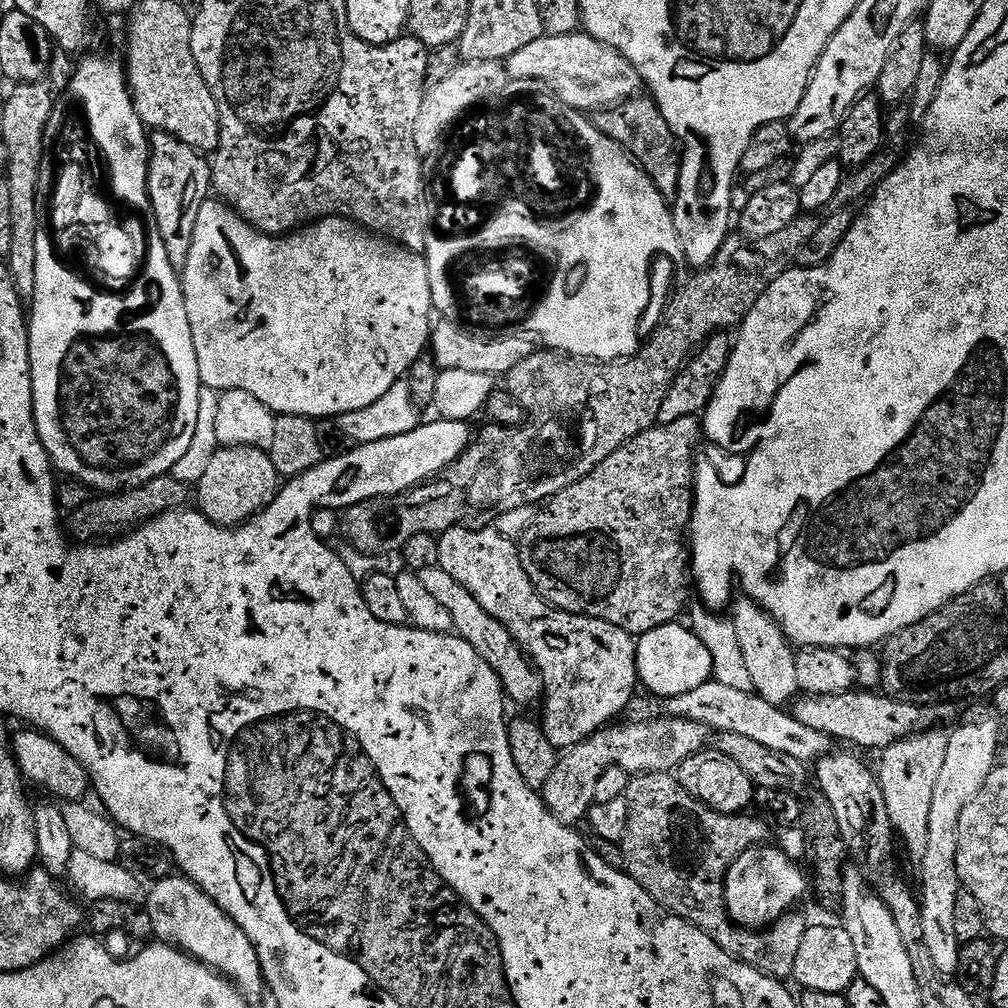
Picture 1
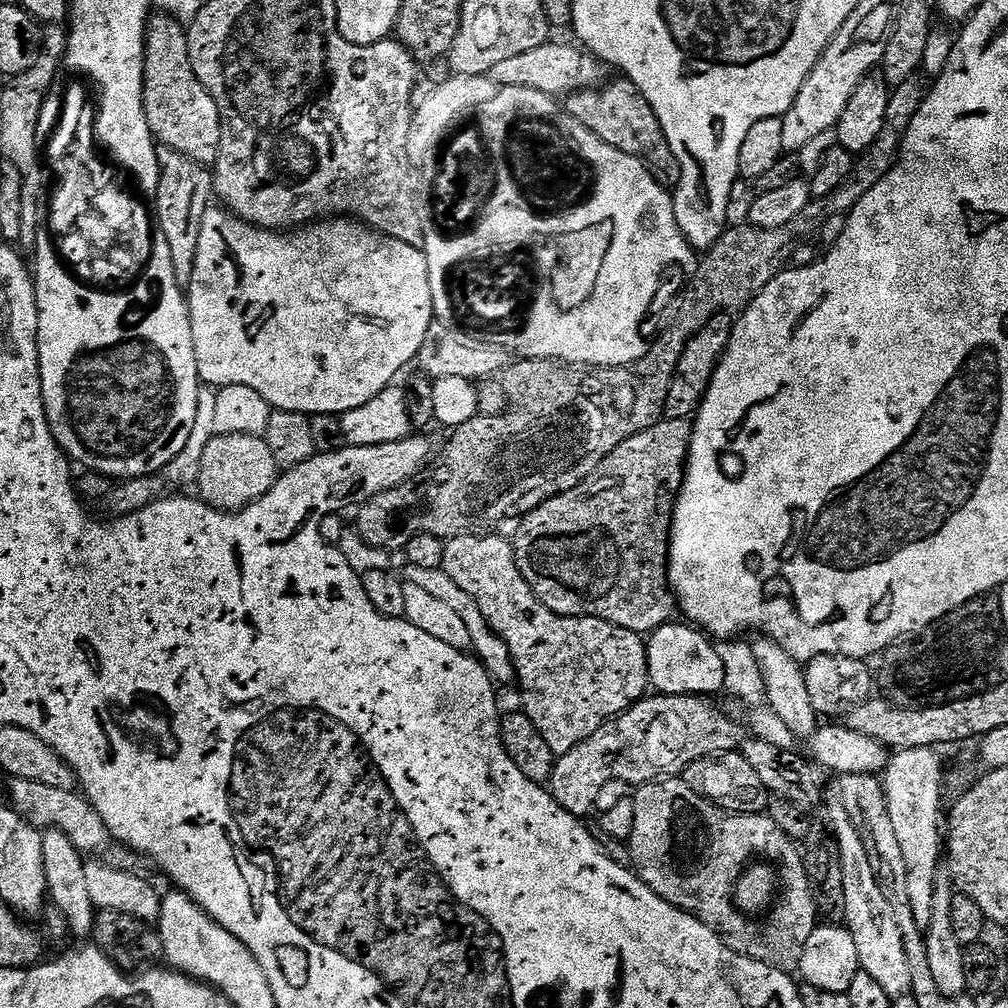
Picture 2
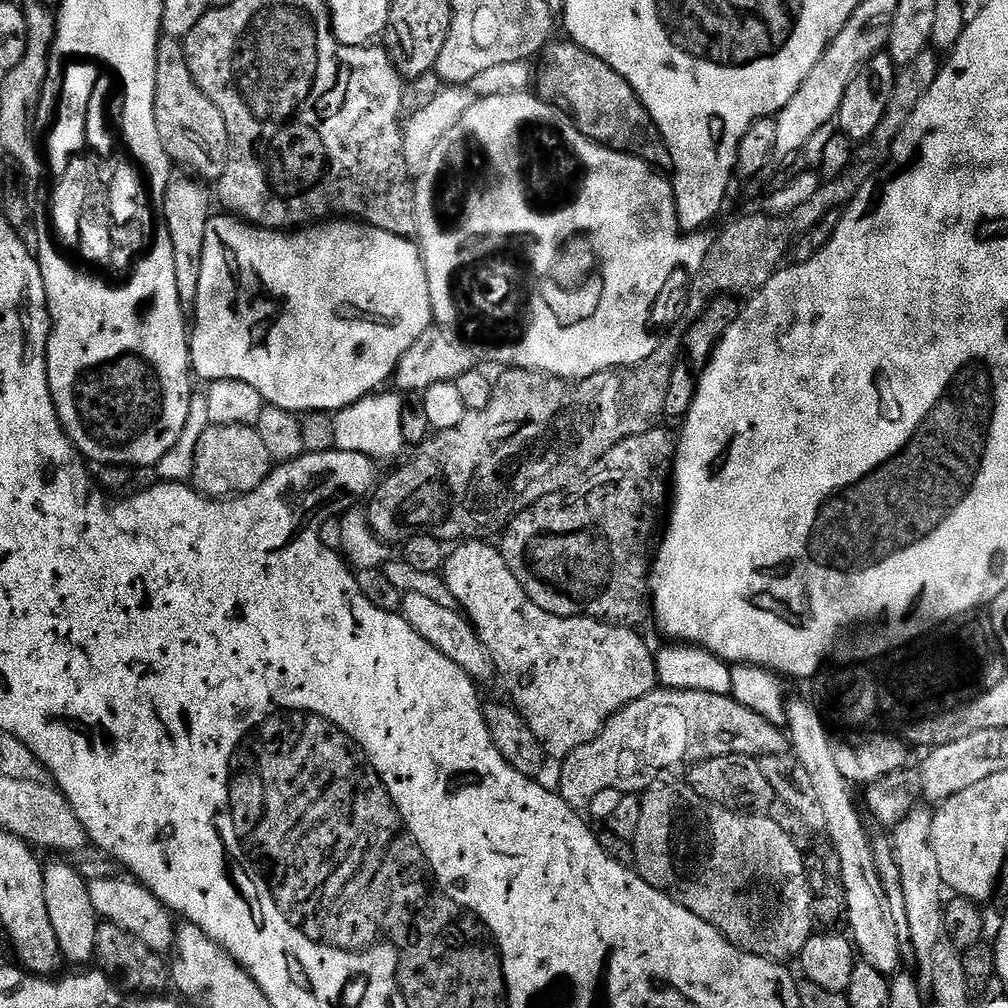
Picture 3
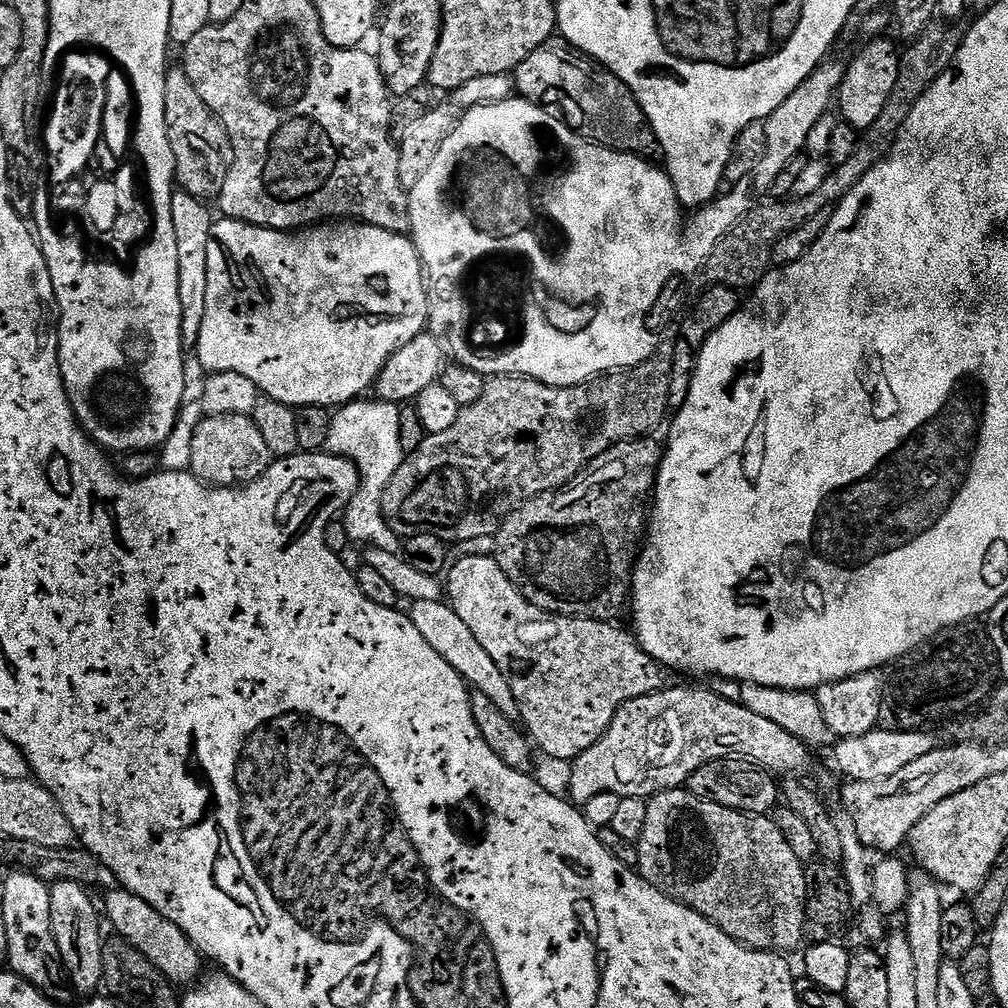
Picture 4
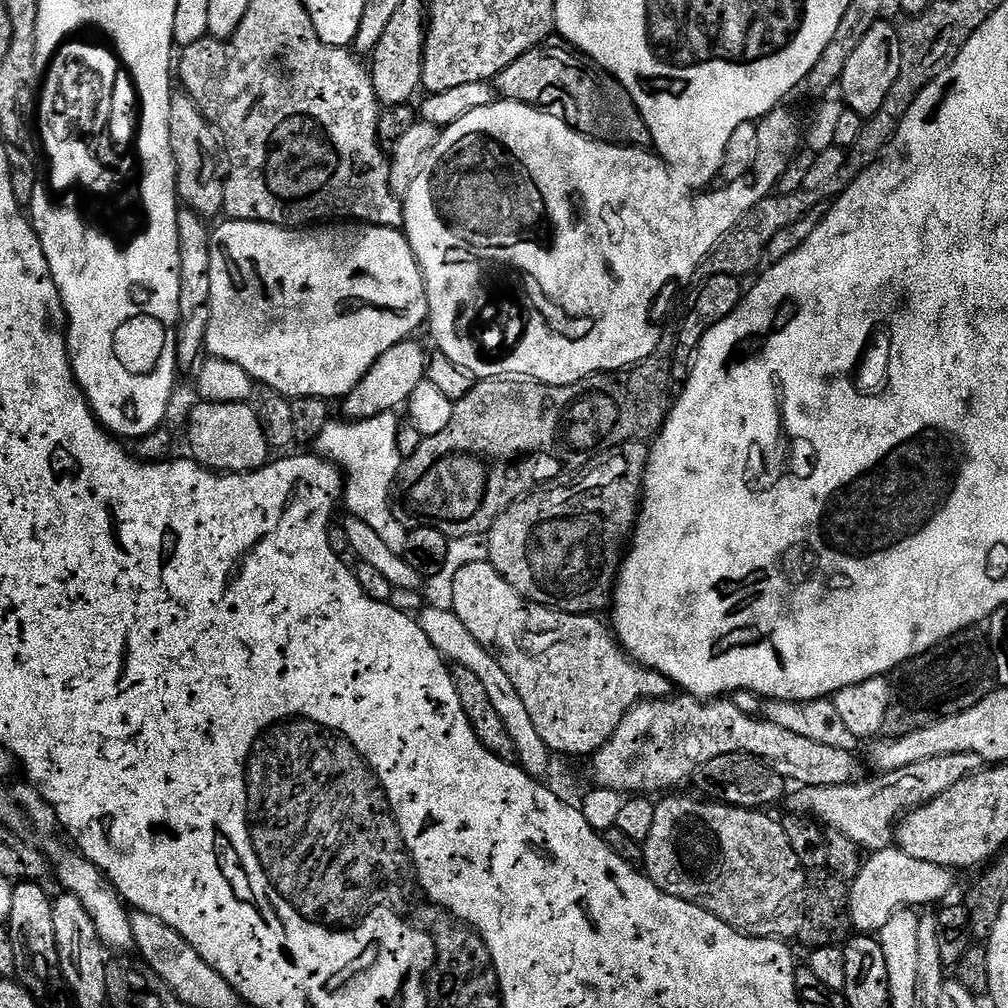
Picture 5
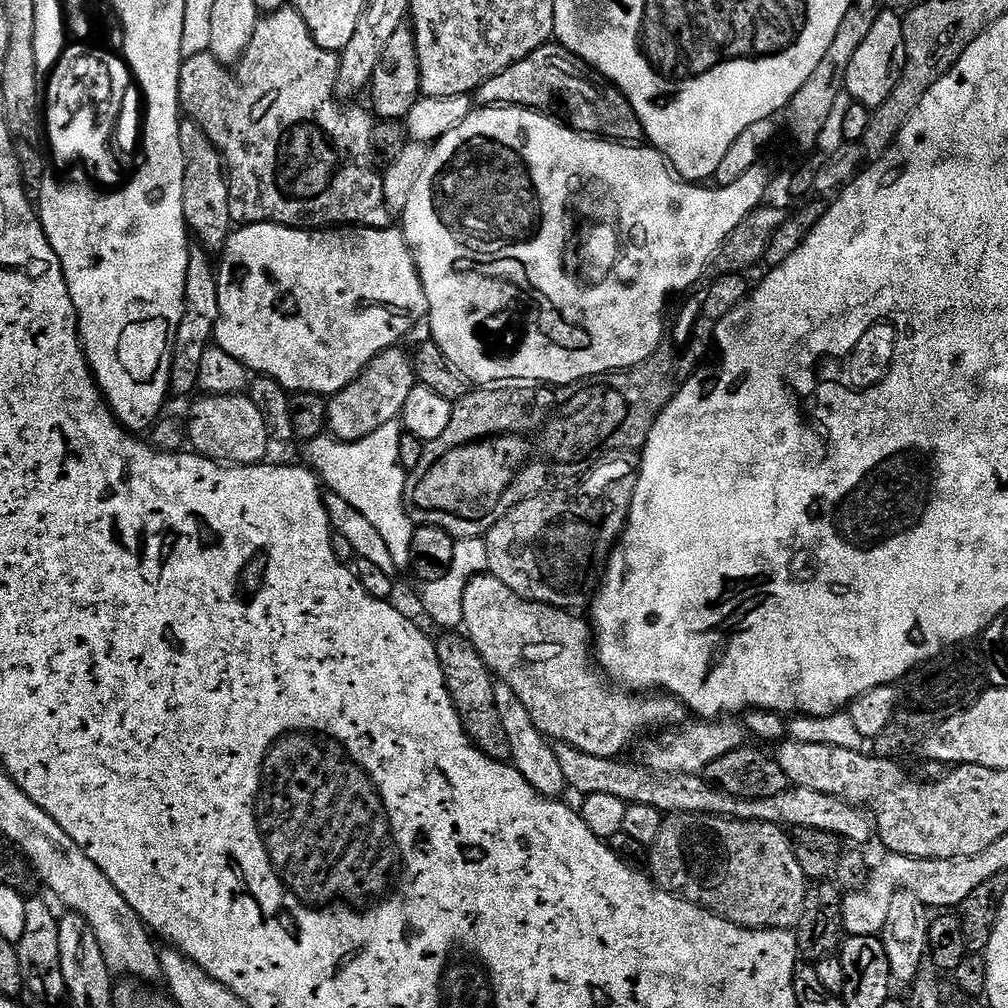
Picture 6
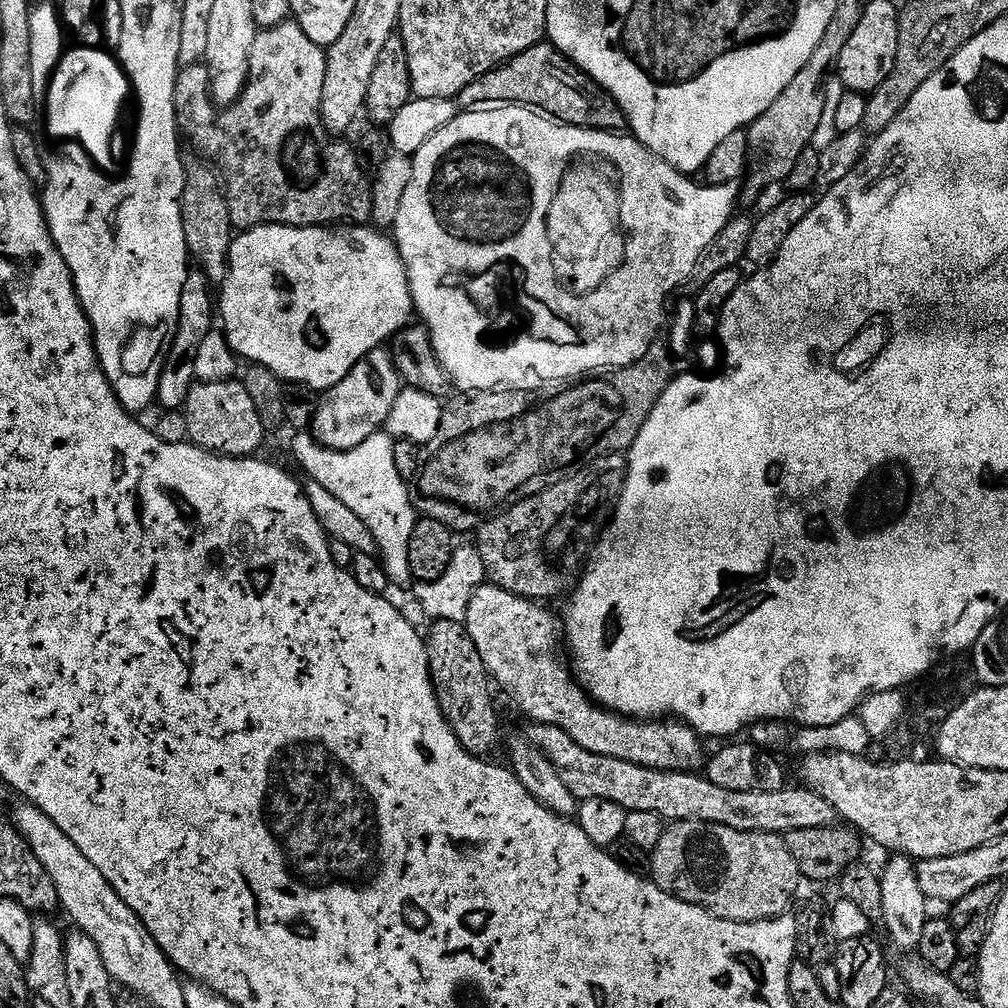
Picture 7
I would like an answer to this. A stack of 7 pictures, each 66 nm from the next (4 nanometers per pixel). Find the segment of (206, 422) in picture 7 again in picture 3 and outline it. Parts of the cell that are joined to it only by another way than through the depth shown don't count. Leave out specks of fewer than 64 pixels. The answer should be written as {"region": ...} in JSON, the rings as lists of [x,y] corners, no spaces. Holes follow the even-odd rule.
{"region":[[[213,424],[198,438],[198,454],[194,454],[194,474],[191,483],[197,492],[208,498],[235,498],[253,492],[272,473],[274,461],[262,442],[262,434],[247,424]]]}

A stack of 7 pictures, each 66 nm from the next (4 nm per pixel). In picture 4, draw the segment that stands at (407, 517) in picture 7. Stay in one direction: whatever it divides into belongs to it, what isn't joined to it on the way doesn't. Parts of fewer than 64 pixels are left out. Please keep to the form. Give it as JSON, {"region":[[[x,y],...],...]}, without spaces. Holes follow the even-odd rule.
{"region":[[[379,398],[371,399],[356,400],[331,413],[326,448],[331,455],[344,456],[354,462],[360,472],[358,490],[342,512],[349,541],[356,543],[357,540],[363,546],[387,552],[400,552],[401,537],[397,536],[382,514],[382,498],[386,494],[386,486],[390,486],[390,478],[394,478],[405,458],[402,439],[399,437],[400,408]]]}

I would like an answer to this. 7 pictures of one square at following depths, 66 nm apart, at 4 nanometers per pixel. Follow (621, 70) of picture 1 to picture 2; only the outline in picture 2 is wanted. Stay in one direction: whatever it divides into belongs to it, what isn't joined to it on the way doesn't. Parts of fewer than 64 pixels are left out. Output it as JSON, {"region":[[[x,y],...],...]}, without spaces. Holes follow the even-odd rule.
{"region":[[[549,42],[538,46],[538,50],[526,50],[526,54],[518,54],[506,62],[498,62],[498,66],[494,66],[490,73],[492,80],[501,88],[530,86],[536,90],[549,92],[551,96],[557,98],[586,88],[603,85],[606,80],[606,75],[604,76],[605,65],[591,52],[575,43],[572,44]]]}

